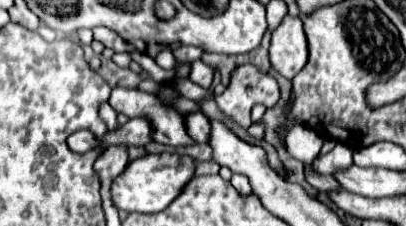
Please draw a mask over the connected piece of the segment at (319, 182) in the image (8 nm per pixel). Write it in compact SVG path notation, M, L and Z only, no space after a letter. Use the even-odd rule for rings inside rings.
M305 165L305 179L309 185L313 185L317 191L331 191L337 189L339 183L331 175L321 175L313 169L313 165Z

